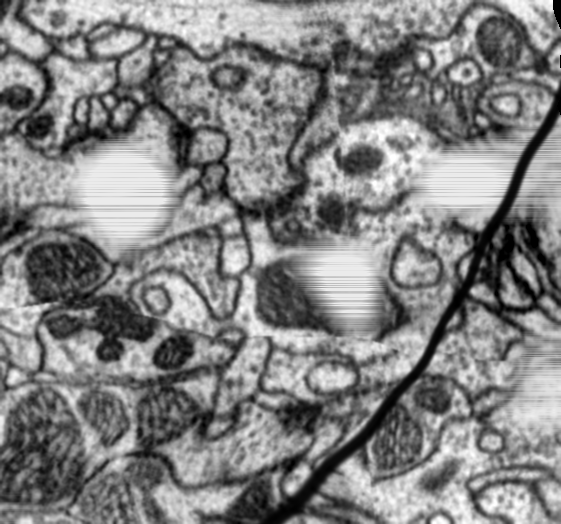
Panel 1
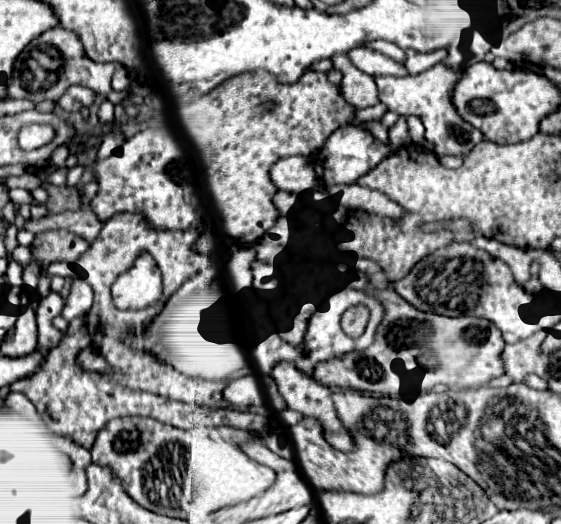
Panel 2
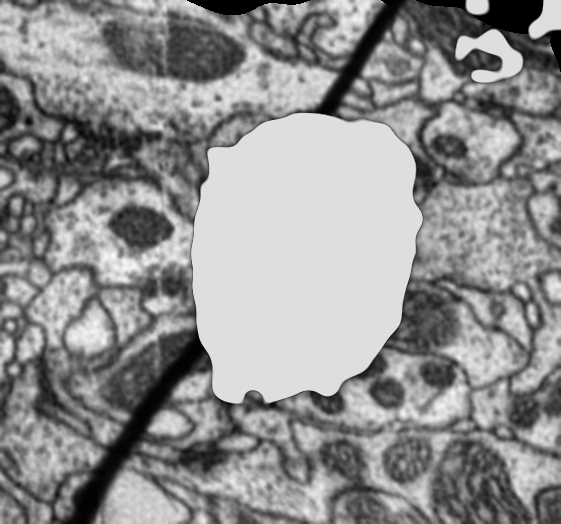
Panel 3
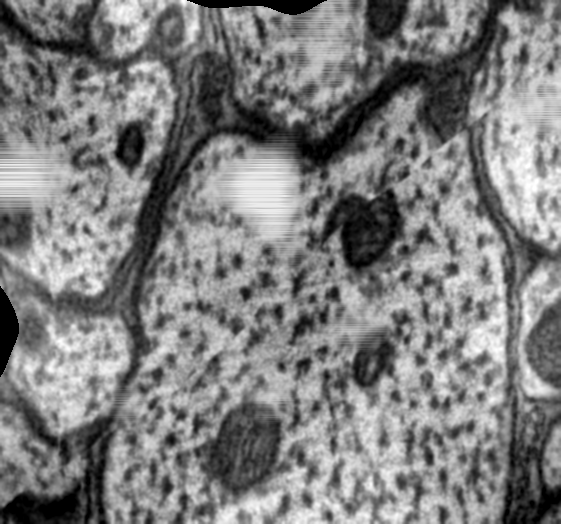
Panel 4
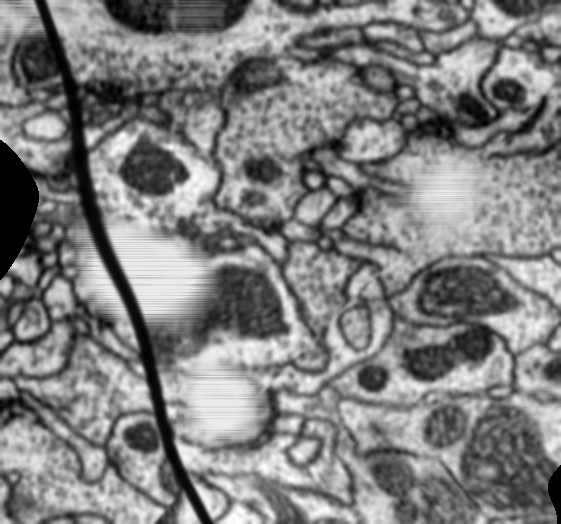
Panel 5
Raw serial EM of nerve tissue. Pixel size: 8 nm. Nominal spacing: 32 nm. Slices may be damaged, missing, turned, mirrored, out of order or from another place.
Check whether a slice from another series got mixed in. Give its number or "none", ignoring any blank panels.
4

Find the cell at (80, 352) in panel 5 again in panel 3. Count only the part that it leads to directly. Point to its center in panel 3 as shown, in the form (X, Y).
(34, 450)

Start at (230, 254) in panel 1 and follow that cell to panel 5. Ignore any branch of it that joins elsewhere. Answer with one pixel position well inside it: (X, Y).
(141, 184)

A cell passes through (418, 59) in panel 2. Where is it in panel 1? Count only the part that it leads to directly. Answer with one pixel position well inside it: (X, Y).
(78, 48)

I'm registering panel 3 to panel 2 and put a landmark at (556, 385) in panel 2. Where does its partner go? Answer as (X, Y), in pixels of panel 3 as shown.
(518, 434)

